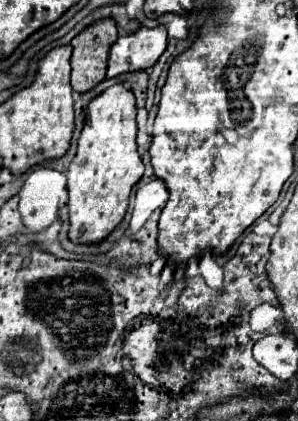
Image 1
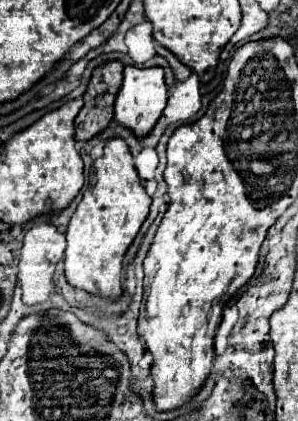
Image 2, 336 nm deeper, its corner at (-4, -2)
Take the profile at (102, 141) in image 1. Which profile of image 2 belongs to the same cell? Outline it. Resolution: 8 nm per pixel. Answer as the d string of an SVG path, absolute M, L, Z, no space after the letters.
M118 137L106 141L104 155L94 161L94 177L96 183L84 191L66 231L66 281L74 289L84 289L92 295L116 301L124 293L122 261L150 213L150 197L134 169L134 157L128 145Z

